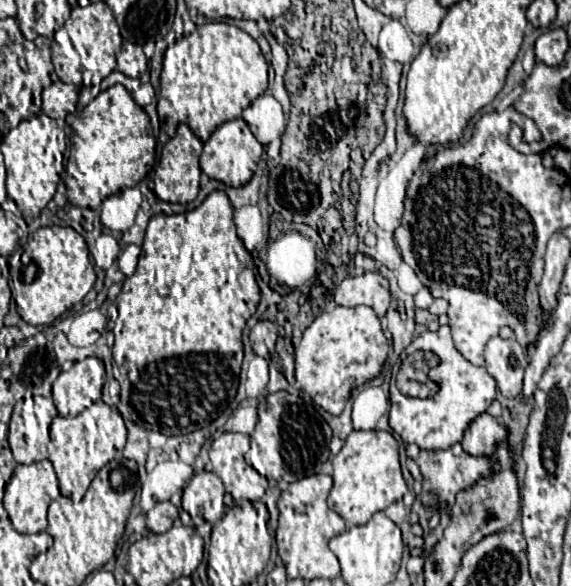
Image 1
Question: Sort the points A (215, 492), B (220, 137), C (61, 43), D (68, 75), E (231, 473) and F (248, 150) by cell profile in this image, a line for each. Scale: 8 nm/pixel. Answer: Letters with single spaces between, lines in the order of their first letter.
A
B F
C D
E

